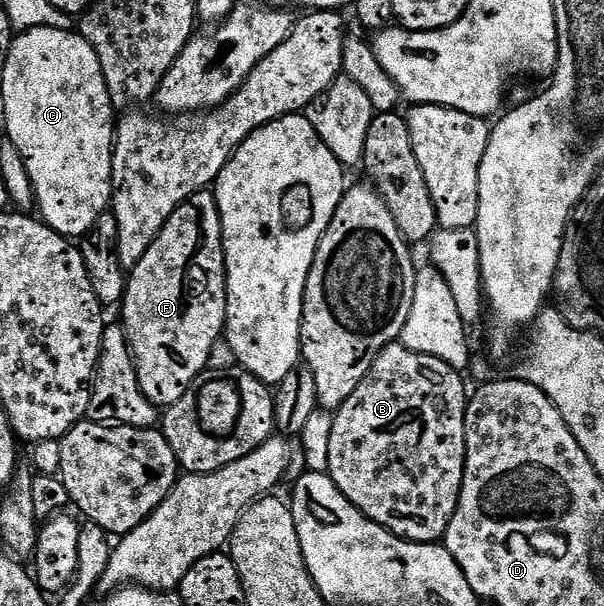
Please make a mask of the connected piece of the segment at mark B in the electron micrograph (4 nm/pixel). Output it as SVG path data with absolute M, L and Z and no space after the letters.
M393 342L384 347L378 359L374 362L368 377L346 398L346 402L333 415L333 432L330 434L328 477L336 483L338 490L349 502L364 515L367 520L381 524L385 530L399 536L401 540L411 540L414 544L434 544L443 541L446 530L456 513L460 501L460 491L464 481L464 459L466 458L466 430L464 415L468 409L469 393L464 393L464 380L459 371L451 368L433 356L415 352L406 347L403 342Z

